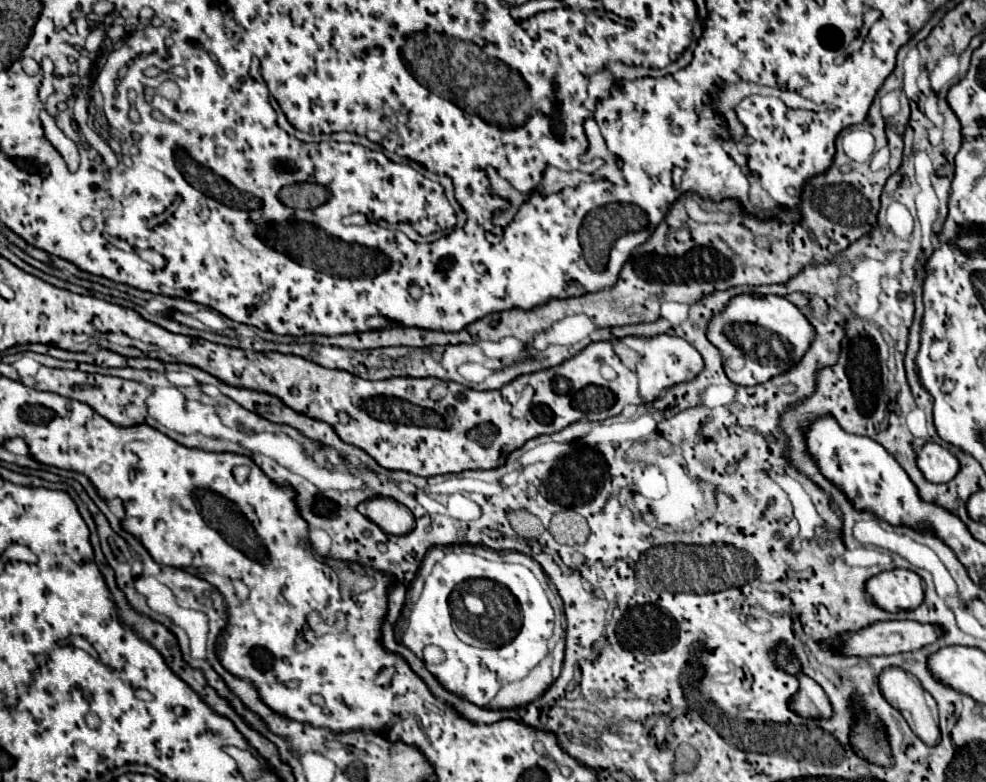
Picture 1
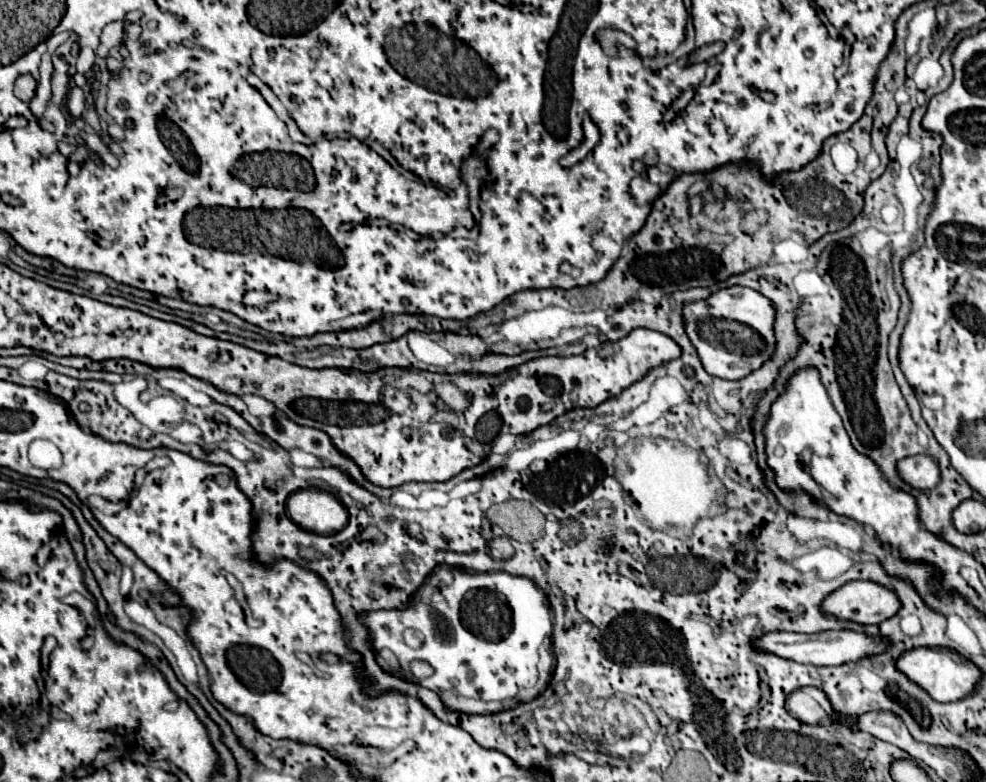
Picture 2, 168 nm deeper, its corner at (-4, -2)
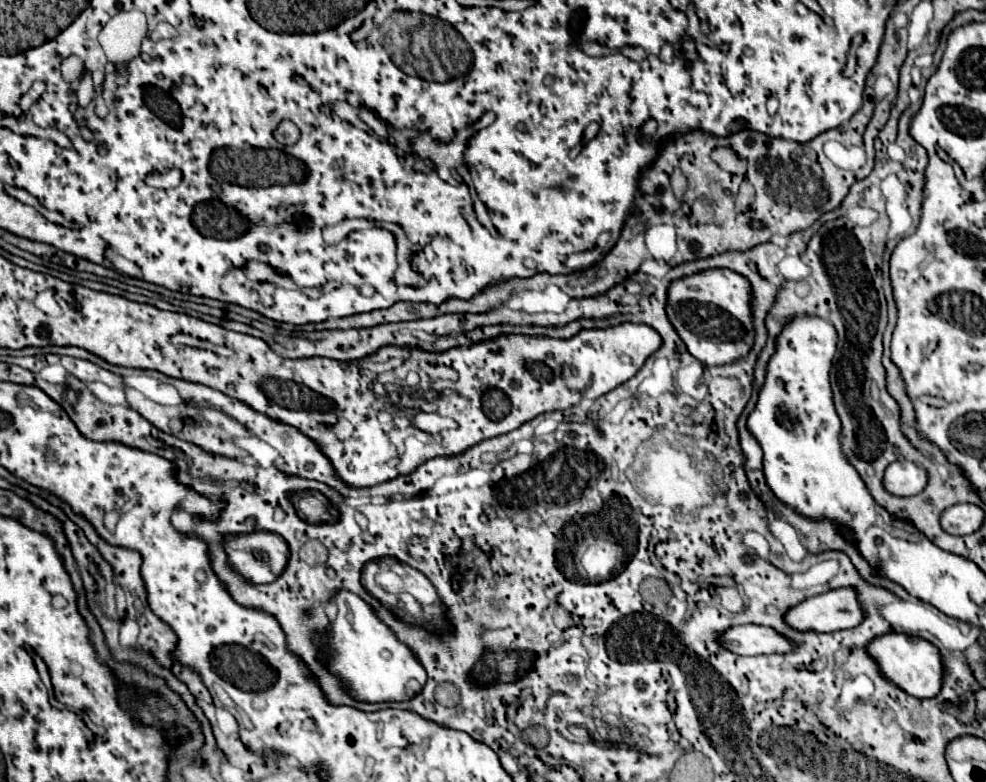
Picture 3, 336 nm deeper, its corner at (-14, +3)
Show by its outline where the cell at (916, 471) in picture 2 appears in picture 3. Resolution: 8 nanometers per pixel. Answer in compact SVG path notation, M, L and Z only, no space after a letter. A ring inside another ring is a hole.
M905 459L891 463L883 475L883 487L887 489L887 493L895 497L917 495L923 491L925 485L927 485L925 469Z

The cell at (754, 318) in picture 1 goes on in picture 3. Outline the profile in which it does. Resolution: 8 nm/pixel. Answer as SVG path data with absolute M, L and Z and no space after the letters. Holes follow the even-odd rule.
M705 269L671 281L667 289L667 319L687 351L705 365L725 365L745 357L753 345L749 315L749 281L729 269Z

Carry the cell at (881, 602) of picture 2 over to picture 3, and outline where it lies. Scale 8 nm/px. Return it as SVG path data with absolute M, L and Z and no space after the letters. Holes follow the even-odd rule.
M835 589L797 603L787 611L785 621L799 631L833 633L857 627L863 621L863 609L855 589Z

